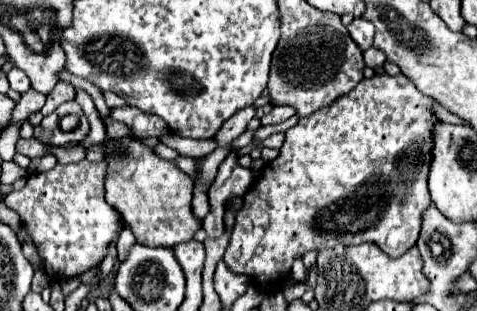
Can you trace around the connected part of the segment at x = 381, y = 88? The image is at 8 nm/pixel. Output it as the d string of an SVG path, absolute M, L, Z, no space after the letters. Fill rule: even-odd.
M375 74L369 80L361 80L349 94L337 98L331 106L321 108L321 110L313 112L311 116L299 118L299 122L285 132L285 142L281 146L281 154L273 162L263 166L259 178L245 194L243 208L237 212L237 222L235 222L229 246L225 250L225 256L223 256L223 260L231 264L229 266L231 272L247 274L253 280L253 284L261 286L263 290L279 290L285 286L285 282L289 278L293 260L303 256L307 250L323 252L323 250L329 250L337 244L353 246L353 244L373 242L391 258L397 258L397 256L401 256L401 252L407 252L417 242L419 228L421 228L421 212L431 204L429 190L427 190L427 172L429 172L429 162L431 162L431 126L437 120L431 114L431 102L433 100L427 96L421 96L421 92L417 92L413 82L409 82L403 74L399 74L399 76Z

